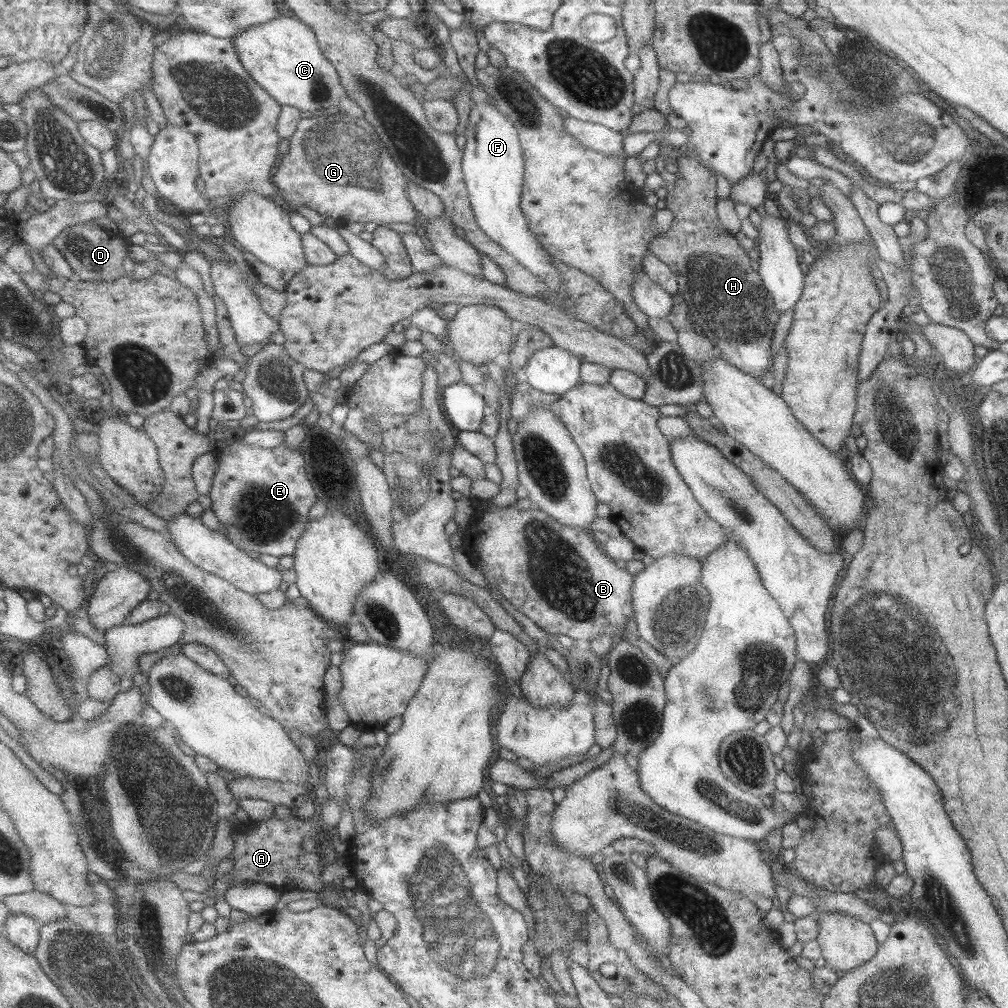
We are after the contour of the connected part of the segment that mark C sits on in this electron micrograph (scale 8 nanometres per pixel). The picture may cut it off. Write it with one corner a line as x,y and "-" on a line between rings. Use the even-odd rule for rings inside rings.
279,15
231,39
249,74
279,104
295,106
305,115
344,111
349,116
364,116
361,105
348,95
338,70
321,52
317,33
299,17

